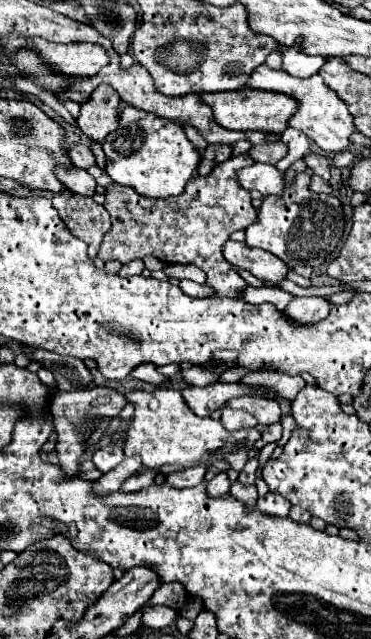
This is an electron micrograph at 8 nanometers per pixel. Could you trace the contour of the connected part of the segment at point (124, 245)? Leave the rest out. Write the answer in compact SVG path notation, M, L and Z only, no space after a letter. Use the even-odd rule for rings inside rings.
M247 153L239 155L239 157L231 157L225 163L217 165L211 175L207 177L191 177L185 191L177 197L169 197L169 199L149 199L145 195L139 195L137 191L133 191L133 187L123 187L123 185L109 185L107 187L107 195L105 195L105 209L111 215L111 231L109 235L105 235L101 249L99 249L99 257L107 263L107 261L121 261L123 265L133 261L133 259L143 259L147 255L153 255L167 264L195 265L199 267L205 275L207 281L205 285L209 285L217 297L231 297L231 299L241 299L243 291L247 289L247 281L239 275L239 271L221 255L221 247L225 245L225 241L229 241L233 231L239 229L247 229L249 225L253 225L257 221L257 209L251 205L251 195L249 191L245 191L239 183L237 183L237 171L241 167L249 166L253 163L251 157L247 157Z

